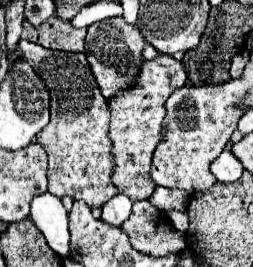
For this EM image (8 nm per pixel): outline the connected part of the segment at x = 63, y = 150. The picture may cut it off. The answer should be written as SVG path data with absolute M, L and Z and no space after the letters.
M19 40L19 52L23 60L27 60L37 76L45 82L51 96L51 122L37 134L37 142L45 148L49 156L49 192L55 196L71 196L73 200L83 200L87 206L103 206L111 196L117 194L117 186L113 186L113 152L109 142L109 100L103 98L85 52L55 52L37 44L29 44L27 40Z

